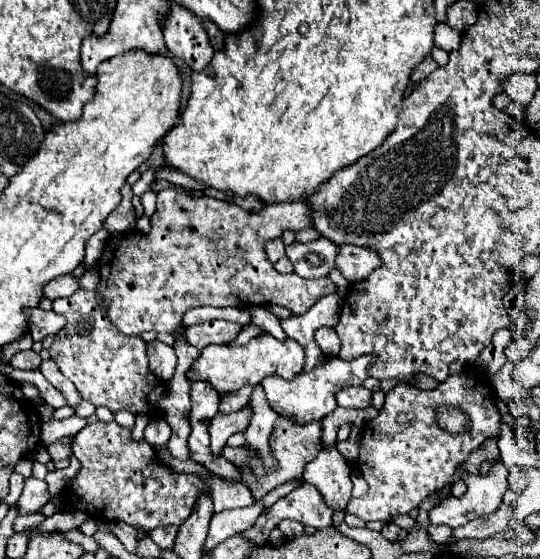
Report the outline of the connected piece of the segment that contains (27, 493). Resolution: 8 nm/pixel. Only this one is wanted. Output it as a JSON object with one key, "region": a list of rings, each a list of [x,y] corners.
{"region":[[[27,478],[25,480],[25,488],[21,498],[17,500],[17,516],[29,516],[39,512],[47,502],[51,500],[51,494],[47,490],[47,482],[45,480],[37,480],[37,478]]]}

